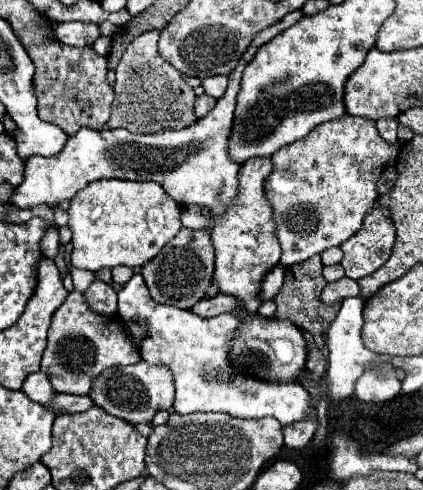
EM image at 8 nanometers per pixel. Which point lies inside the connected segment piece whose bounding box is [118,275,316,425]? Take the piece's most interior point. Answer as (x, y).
(196, 349)

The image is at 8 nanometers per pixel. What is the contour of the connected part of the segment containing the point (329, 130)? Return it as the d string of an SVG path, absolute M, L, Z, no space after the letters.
M344 115L344 119L336 119L332 123L322 123L312 133L308 133L304 139L284 145L280 151L272 155L274 171L264 183L266 199L272 205L274 221L276 221L276 237L282 247L282 259L280 263L294 265L300 261L310 259L312 255L320 255L328 247L338 247L346 239L350 239L354 233L360 231L364 215L374 207L378 199L376 181L386 167L388 159L396 159L400 153L398 145L386 143L374 121Z

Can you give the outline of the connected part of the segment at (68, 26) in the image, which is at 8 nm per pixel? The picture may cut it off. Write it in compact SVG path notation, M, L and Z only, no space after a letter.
M58 23L52 29L52 39L72 47L92 47L100 37L100 29L94 23Z

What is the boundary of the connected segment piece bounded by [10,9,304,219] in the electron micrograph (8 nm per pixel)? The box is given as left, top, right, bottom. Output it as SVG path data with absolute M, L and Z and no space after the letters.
M292 11L284 15L278 23L262 29L242 59L238 61L236 69L228 77L228 89L226 93L216 101L214 109L198 119L194 125L174 131L158 131L158 133L130 133L128 129L80 129L76 135L72 135L64 149L58 155L52 157L40 157L32 155L26 159L26 171L24 181L16 191L12 193L12 203L22 209L34 209L38 205L58 205L64 199L72 199L82 187L86 187L92 181L98 179L130 179L130 181L156 181L164 187L164 191L178 203L178 205L200 205L208 207L212 211L212 217L220 217L230 201L238 193L238 171L240 163L236 163L228 155L228 137L232 131L234 121L234 107L236 107L236 95L240 91L240 79L244 73L244 67L252 61L256 51L274 39L284 29L292 27L304 13Z

